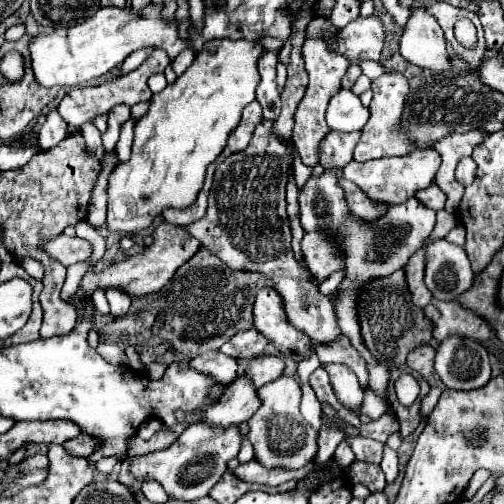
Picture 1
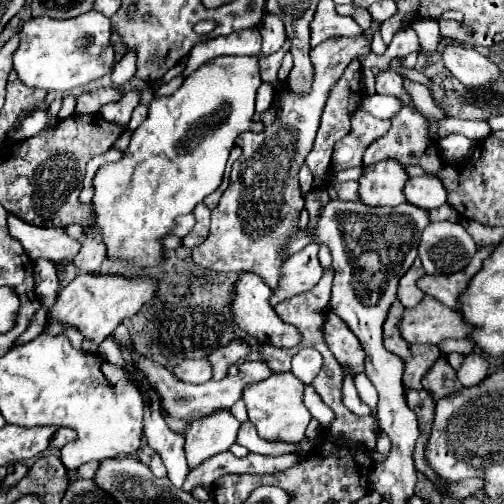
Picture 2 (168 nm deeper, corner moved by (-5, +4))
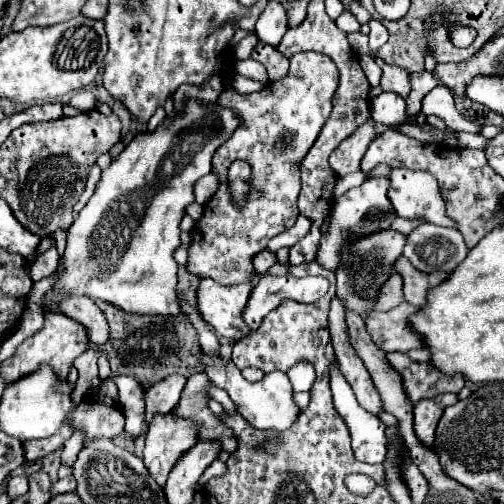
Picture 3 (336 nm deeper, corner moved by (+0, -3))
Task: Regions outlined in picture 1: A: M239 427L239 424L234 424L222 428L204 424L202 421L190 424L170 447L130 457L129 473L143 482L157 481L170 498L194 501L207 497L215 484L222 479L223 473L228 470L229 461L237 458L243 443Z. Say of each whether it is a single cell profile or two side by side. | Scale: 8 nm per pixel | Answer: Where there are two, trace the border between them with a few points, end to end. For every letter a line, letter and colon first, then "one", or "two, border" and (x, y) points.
A: one

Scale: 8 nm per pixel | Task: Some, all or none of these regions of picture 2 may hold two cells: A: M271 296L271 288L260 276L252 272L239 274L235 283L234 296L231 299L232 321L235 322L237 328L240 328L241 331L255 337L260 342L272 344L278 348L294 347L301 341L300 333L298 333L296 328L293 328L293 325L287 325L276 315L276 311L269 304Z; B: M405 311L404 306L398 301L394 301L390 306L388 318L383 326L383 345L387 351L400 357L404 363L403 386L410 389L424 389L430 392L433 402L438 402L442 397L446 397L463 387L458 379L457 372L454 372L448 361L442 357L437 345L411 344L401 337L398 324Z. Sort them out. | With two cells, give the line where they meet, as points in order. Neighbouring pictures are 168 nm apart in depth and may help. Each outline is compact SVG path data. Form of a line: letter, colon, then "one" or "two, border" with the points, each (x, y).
A: one
B: two, border (441, 357), (423, 375), (421, 379), (423, 387)

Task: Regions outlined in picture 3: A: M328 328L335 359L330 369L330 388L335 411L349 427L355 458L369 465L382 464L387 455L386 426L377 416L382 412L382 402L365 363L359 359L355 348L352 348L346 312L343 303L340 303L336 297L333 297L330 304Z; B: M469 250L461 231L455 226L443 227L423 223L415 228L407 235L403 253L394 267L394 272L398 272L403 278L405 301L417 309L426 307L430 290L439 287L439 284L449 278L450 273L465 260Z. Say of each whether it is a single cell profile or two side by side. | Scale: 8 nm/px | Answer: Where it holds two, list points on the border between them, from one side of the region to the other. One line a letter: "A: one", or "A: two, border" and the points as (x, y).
A: two, border (335, 361), (338, 370), (351, 386), (356, 401), (363, 408), (376, 415)
B: two, border (402, 255), (420, 271), (446, 271), (449, 273)

